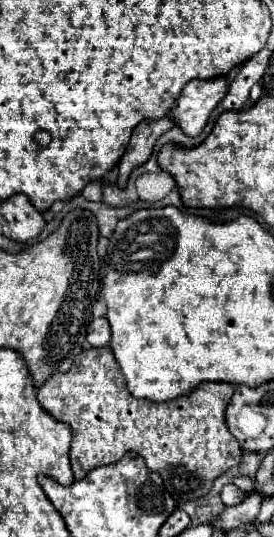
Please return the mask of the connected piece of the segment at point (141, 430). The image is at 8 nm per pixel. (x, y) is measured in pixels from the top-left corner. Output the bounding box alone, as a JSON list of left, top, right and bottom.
[36,347,242,503]

